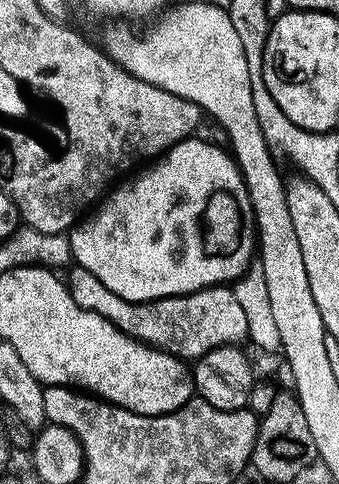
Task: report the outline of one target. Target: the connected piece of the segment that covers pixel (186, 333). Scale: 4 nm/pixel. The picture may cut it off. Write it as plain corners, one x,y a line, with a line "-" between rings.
79,266
67,269
66,283
69,294
74,302
78,302
78,306
96,312
135,340
168,352
171,356
178,356
185,362
195,362
215,348
240,346
248,340
246,314
235,291
228,286
203,288
185,296
171,296
149,300
146,304
135,304
106,290
106,286
102,286
102,282
98,282
98,278
90,274
90,270

